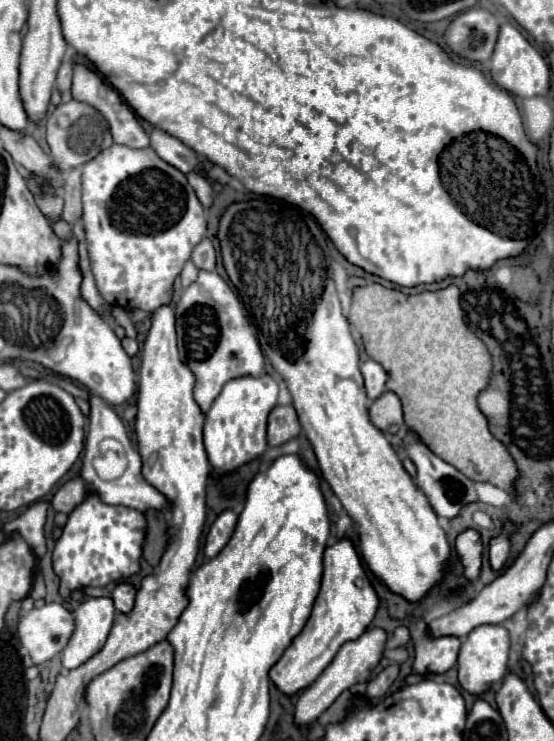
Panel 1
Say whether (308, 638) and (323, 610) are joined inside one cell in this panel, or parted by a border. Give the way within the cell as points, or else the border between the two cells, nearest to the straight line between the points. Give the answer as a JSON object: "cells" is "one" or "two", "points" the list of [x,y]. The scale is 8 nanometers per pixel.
{"cells":"one","points":[[315,634],[319,619]]}

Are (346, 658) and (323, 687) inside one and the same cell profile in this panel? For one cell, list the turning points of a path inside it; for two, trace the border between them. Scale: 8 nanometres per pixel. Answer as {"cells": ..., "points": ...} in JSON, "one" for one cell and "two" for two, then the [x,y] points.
{"cells":"one","points":[[335,672]]}

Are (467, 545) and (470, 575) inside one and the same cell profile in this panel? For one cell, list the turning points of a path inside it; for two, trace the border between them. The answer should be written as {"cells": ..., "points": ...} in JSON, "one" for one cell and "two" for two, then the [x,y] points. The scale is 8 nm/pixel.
{"cells":"one","points":[[471,572]]}

